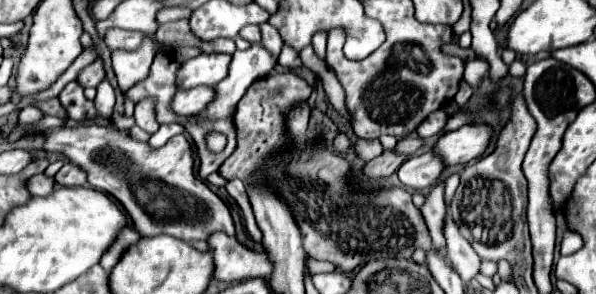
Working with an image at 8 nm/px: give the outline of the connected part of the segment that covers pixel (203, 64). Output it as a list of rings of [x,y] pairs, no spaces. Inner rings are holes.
[[[202,53],[192,57],[180,65],[180,71],[176,73],[176,85],[180,89],[192,89],[198,85],[214,87],[228,75],[228,63],[230,57],[224,53]]]

